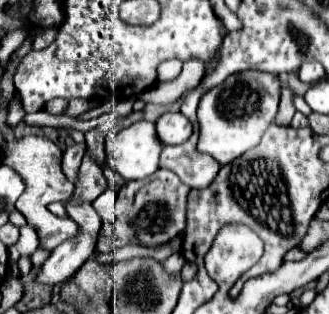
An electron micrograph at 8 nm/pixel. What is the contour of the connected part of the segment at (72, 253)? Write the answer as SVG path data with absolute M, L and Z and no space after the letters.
M79 200L79 202L69 202L67 204L67 216L77 224L77 234L69 240L65 240L61 246L57 246L51 256L45 260L45 264L41 266L39 274L37 274L37 280L41 284L49 284L49 286L55 286L55 284L61 284L65 282L67 278L71 278L79 268L81 264L91 258L95 254L95 242L97 242L97 236L99 236L99 228L101 228L101 218L97 214L97 210L93 208L93 202L85 202L85 200Z

